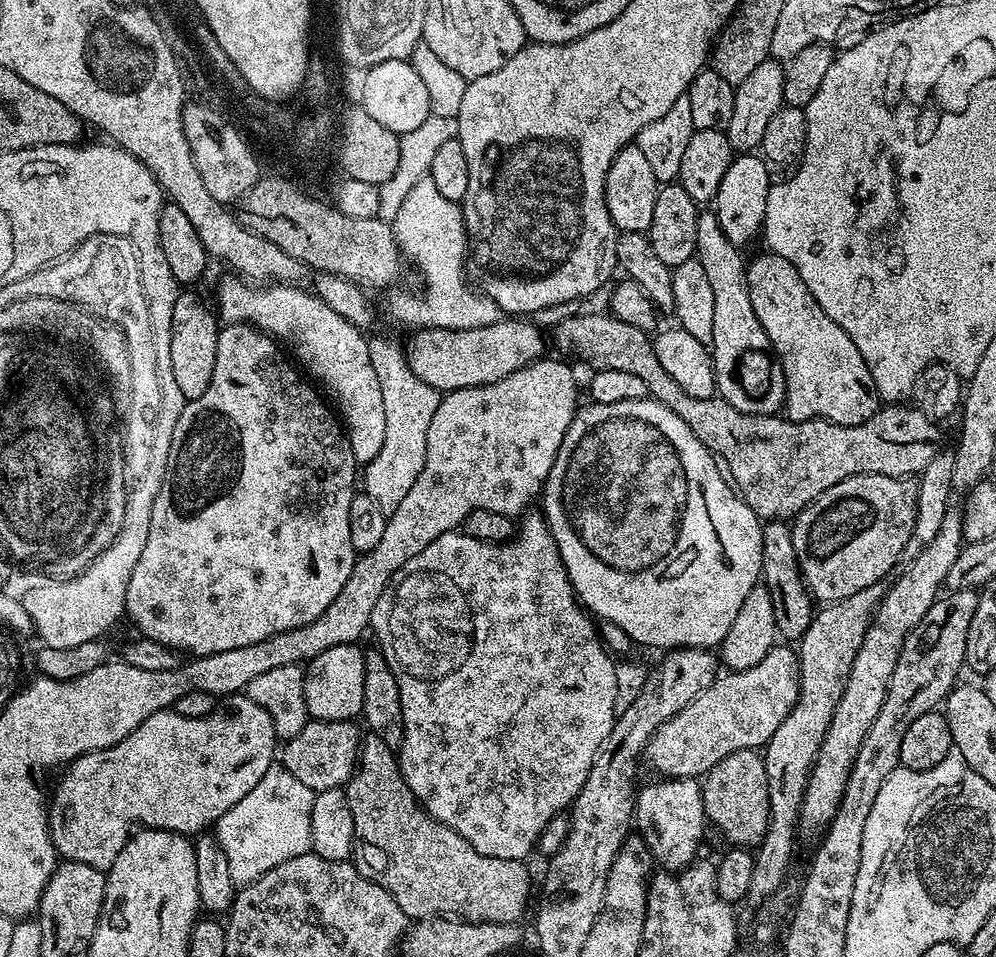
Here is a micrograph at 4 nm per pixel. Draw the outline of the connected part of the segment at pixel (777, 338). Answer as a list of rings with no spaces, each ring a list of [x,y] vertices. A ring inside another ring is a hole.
[[[763,255],[748,264],[750,302],[754,302],[754,314],[758,314],[758,322],[762,322],[762,330],[766,330],[782,362],[786,378],[783,411],[787,419],[829,420],[842,426],[866,422],[882,407],[882,401],[858,346],[818,306],[814,294],[806,290],[806,282],[786,258]]]

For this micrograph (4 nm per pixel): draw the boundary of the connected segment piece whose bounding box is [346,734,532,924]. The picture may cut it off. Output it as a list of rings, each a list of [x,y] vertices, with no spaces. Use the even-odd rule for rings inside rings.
[[[371,734],[363,737],[360,757],[346,785],[350,814],[354,814],[354,842],[351,863],[370,882],[382,886],[398,902],[408,917],[417,921],[429,918],[474,920],[486,924],[514,924],[523,921],[528,899],[532,896],[532,876],[527,863],[506,858],[490,858],[478,854],[462,834],[435,820],[420,801],[414,798],[410,786],[400,773],[397,753],[382,738]]]

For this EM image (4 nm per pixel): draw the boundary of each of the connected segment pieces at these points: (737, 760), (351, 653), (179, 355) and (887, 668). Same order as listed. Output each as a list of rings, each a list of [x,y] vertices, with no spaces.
[[[757,749],[734,750],[734,754],[726,754],[726,758],[703,777],[702,791],[707,823],[711,827],[713,824],[729,840],[729,845],[752,850],[762,842],[768,829],[770,790],[764,757]]]
[[[359,643],[333,646],[307,661],[304,668],[306,710],[314,720],[355,721],[362,713],[362,681],[366,678],[365,649]]]
[[[192,290],[181,291],[178,302],[174,302],[172,315],[172,337],[170,338],[170,362],[174,370],[174,379],[182,390],[185,401],[202,398],[210,378],[214,378],[214,358],[218,354],[218,334],[221,325],[218,316],[209,304]]]
[[[949,503],[946,518],[942,518],[942,527],[930,541],[930,546],[926,546],[918,558],[907,563],[908,569],[896,581],[888,584],[888,592],[876,608],[874,618],[866,630],[866,638],[862,638],[862,646],[858,646],[858,658],[854,658],[854,666],[850,666],[846,690],[842,690],[842,698],[834,710],[834,718],[830,718],[826,738],[822,738],[822,746],[816,755],[812,773],[808,776],[798,821],[803,831],[805,828],[808,832],[819,833],[834,818],[836,807],[842,802],[858,746],[862,746],[866,730],[874,726],[874,718],[878,718],[878,710],[882,710],[894,666],[898,666],[898,654],[914,626],[922,622],[926,610],[930,610],[930,606],[941,595],[940,584],[942,588],[948,579],[950,566],[954,566],[965,543],[964,509],[959,503]]]

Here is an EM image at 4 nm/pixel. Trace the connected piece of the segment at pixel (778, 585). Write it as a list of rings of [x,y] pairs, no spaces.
[[[781,520],[767,521],[763,526],[761,579],[769,590],[774,606],[777,633],[794,642],[804,635],[814,615],[814,598],[805,586],[804,578],[797,565],[791,527]]]

